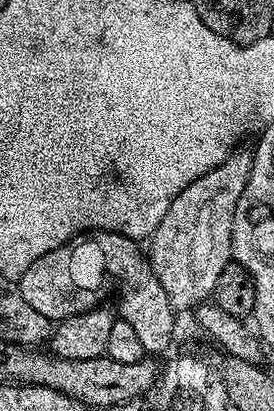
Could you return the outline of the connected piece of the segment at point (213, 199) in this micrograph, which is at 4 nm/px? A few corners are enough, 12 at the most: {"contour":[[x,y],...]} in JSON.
{"contour":[[234,150],[147,240],[174,309],[213,296],[253,153]]}

